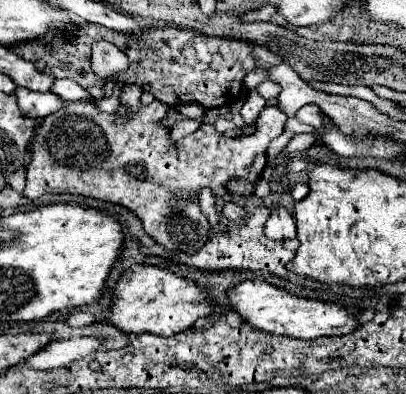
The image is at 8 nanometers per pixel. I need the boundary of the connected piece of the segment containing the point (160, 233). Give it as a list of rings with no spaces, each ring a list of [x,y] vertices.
[[[126,85],[120,91],[120,103],[132,109],[130,119],[120,119],[114,113],[102,113],[88,101],[68,101],[64,109],[48,115],[40,123],[38,135],[34,139],[32,161],[28,163],[28,171],[26,171],[28,183],[24,195],[28,199],[38,199],[44,193],[70,193],[70,195],[84,195],[84,197],[122,205],[140,219],[144,231],[166,251],[194,255],[210,237],[208,219],[202,215],[196,203],[198,189],[210,187],[220,197],[218,183],[228,183],[230,179],[244,179],[248,183],[256,183],[266,165],[266,147],[272,139],[284,133],[284,123],[288,117],[282,113],[278,105],[272,105],[260,113],[256,121],[256,133],[250,137],[228,139],[220,135],[214,129],[214,125],[202,123],[196,133],[180,141],[168,141],[170,129],[164,127],[160,119],[166,116],[169,106],[160,101],[154,101],[148,107],[142,105],[140,91],[142,89],[138,85]]]

